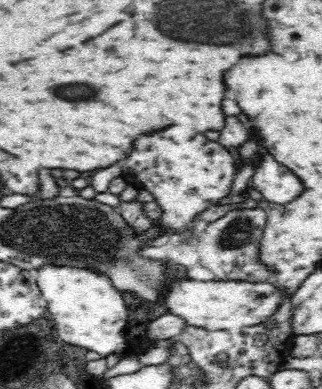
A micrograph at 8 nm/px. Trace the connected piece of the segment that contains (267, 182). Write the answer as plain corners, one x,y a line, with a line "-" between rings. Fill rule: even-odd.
265,155
263,163
257,163
257,171
253,167
251,187
253,189
257,187
257,191
263,195
265,201
275,205
285,205
291,199
295,199
299,191
303,191
299,179
295,179
295,175
287,171
287,167
275,163
271,155

